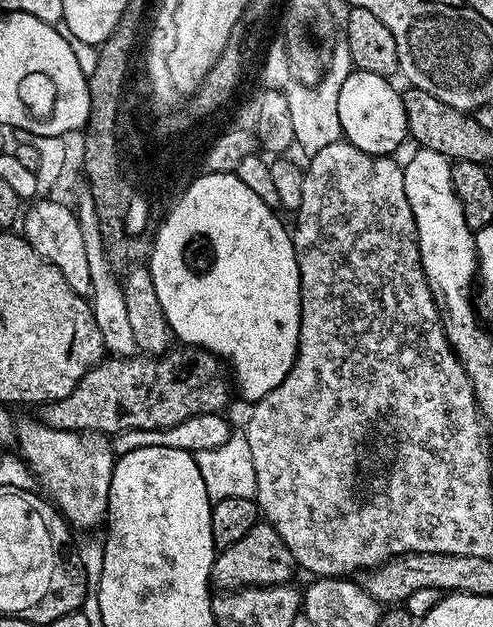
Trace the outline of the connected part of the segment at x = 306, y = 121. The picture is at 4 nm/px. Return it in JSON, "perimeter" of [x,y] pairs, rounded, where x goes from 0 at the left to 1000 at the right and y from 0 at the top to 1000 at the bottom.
{"perimeter":[[[560,62],[550,69],[535,97],[535,126],[546,140],[572,145],[584,161],[598,230],[606,236],[613,233],[621,239],[623,249],[637,247],[649,238],[657,238],[657,231],[673,231],[696,220],[690,185],[684,179],[684,156],[690,153],[692,137],[710,120],[712,112],[706,72],[700,65],[686,65],[680,67],[669,102],[661,105],[661,113],[653,118],[651,126],[635,136],[613,132],[582,91],[578,67]]]}

